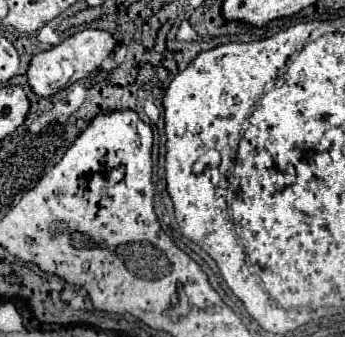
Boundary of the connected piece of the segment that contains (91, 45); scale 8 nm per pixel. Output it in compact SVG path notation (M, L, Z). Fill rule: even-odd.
M87 28L87 30L81 30L69 38L65 38L59 46L51 48L51 50L45 50L45 52L39 52L31 58L29 62L29 70L27 70L27 80L29 80L29 86L31 90L37 94L37 96L53 96L55 90L53 90L53 84L55 84L55 78L59 80L61 78L62 66L72 66L75 68L75 74L71 78L71 82L75 80L81 80L85 78L87 74L95 72L101 62L113 52L115 48L115 40L109 32L105 30L93 30L93 28Z

